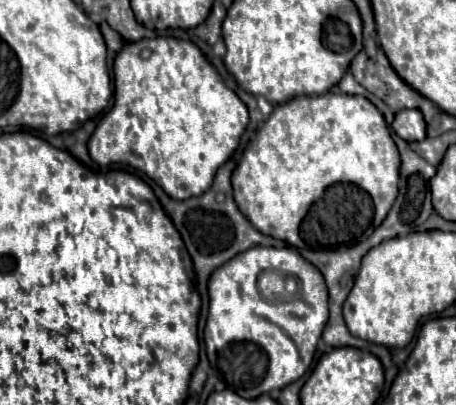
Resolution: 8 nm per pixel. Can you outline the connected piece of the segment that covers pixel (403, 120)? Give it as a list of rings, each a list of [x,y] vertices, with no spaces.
[[[402,109],[396,113],[392,129],[404,141],[422,141],[426,137],[426,123],[418,109]]]

